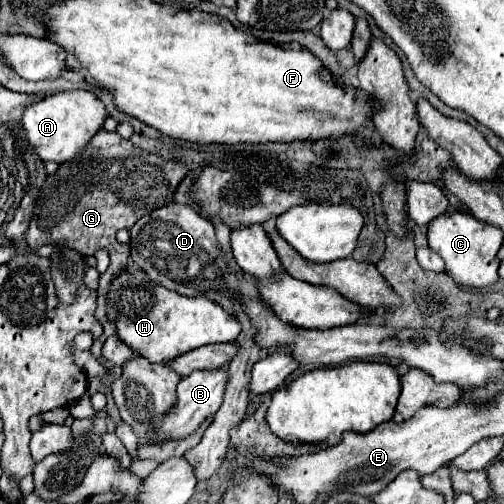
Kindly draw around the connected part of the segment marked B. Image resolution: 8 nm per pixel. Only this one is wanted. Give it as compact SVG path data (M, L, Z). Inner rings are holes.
M197 370L197 372L181 378L181 382L177 386L177 400L173 404L173 410L169 410L169 414L163 418L159 428L149 432L153 442L183 440L189 434L193 434L203 424L205 418L213 416L219 410L223 392L225 392L225 384L227 384L227 370Z

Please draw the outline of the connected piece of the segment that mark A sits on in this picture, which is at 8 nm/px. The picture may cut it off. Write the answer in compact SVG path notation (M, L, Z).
M65 90L45 96L41 102L31 104L23 114L23 128L27 132L29 144L35 148L41 160L49 162L71 162L85 150L91 138L103 128L107 120L107 108L101 106L101 100L89 90Z

